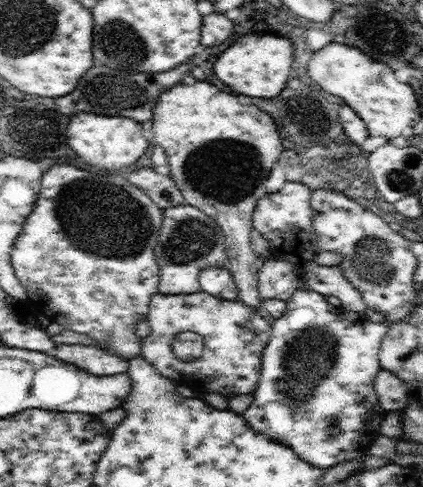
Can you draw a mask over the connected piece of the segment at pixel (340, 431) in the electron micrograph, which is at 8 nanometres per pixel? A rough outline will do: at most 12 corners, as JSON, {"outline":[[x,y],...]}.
{"outline":[[299,289],[250,427],[308,464],[368,453],[389,329]]}

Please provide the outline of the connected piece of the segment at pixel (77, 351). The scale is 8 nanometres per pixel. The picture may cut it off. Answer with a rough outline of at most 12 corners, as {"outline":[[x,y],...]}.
{"outline":[[60,344],[66,363],[98,376],[126,373],[129,360],[102,346]]}

